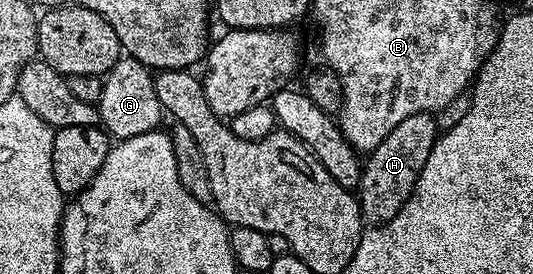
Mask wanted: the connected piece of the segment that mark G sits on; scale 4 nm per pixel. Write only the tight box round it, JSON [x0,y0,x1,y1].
[99,56,165,139]

